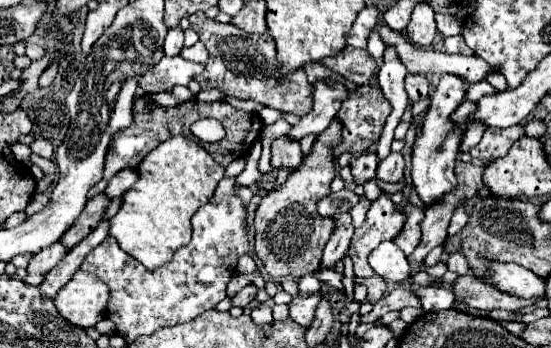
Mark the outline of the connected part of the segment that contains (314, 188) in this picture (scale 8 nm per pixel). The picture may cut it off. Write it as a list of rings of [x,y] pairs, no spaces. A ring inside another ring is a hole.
[[[333,120],[327,130],[317,136],[311,154],[305,156],[301,166],[289,174],[287,182],[261,198],[253,220],[255,250],[269,272],[269,278],[275,282],[281,282],[287,274],[299,278],[319,270],[323,248],[337,228],[333,218],[323,218],[317,214],[317,202],[325,198],[337,174],[333,156],[333,146],[337,146],[337,142],[341,142],[341,122]]]

